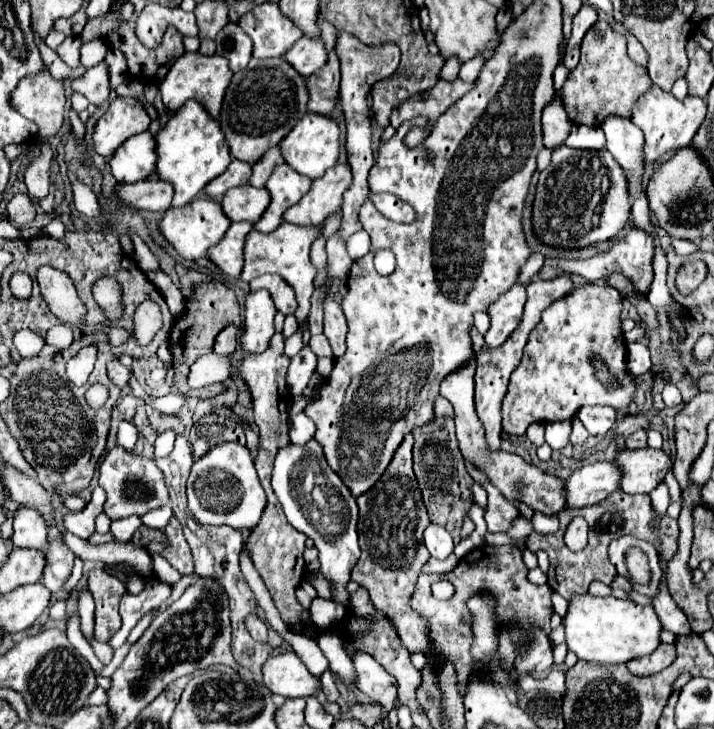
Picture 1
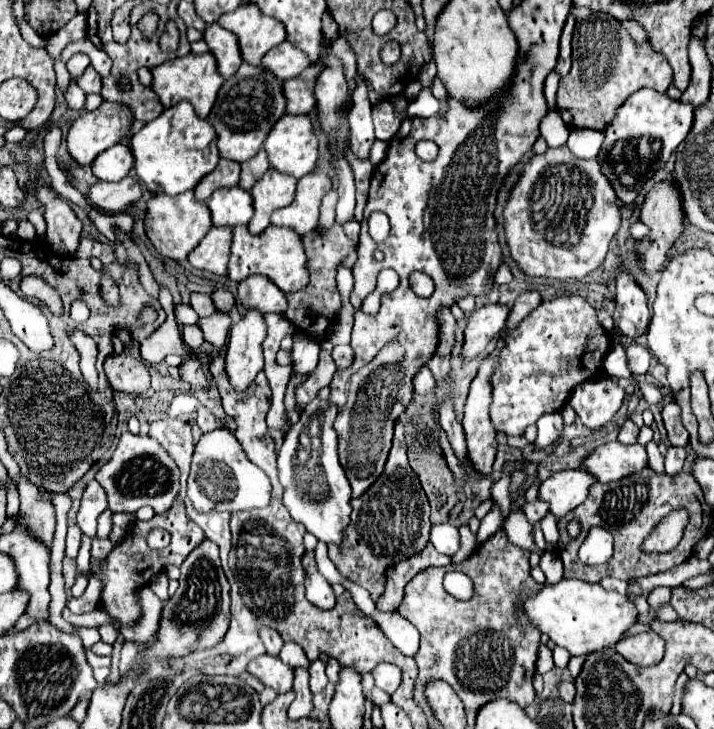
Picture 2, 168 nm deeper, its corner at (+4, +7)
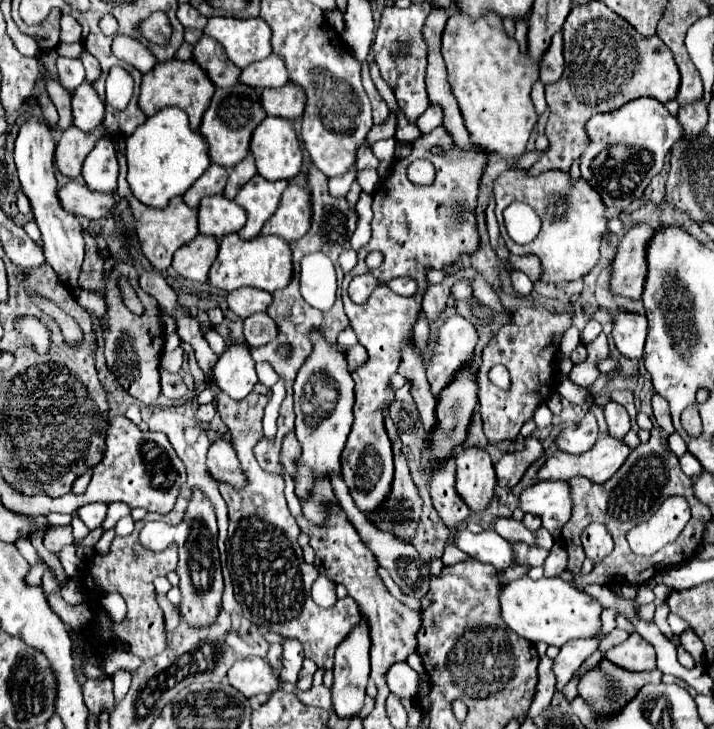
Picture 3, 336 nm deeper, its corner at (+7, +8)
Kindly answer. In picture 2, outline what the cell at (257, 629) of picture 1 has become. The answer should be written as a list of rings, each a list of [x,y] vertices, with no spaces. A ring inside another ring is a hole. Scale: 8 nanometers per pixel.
[[[262,627],[260,629],[260,637],[262,637],[262,643],[264,643],[268,655],[278,655],[280,653],[280,649],[284,645],[280,633],[272,633],[268,627]]]

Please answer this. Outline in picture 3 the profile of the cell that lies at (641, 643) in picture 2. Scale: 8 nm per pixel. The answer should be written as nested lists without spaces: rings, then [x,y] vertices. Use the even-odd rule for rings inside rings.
[[[631,634],[625,642],[619,646],[613,646],[605,654],[613,664],[633,670],[633,672],[643,672],[643,670],[653,670],[655,668],[655,648],[647,640],[643,640],[639,634]]]

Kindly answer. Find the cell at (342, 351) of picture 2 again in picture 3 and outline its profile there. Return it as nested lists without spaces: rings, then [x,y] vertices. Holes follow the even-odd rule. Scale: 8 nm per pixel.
[[[355,344],[355,346],[349,346],[345,348],[345,360],[347,360],[347,368],[349,370],[355,370],[357,366],[361,366],[367,358],[367,352],[361,344]]]

